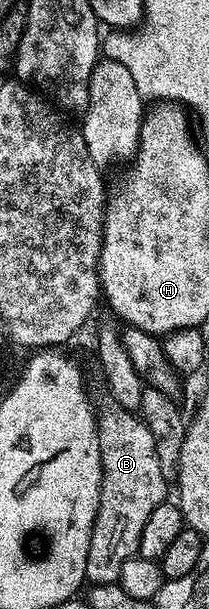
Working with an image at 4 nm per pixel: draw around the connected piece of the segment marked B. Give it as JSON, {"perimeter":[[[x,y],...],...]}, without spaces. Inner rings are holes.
{"perimeter":[[[102,409],[97,419],[97,435],[101,453],[101,495],[97,515],[93,521],[91,544],[87,548],[87,568],[85,569],[86,579],[93,584],[118,581],[123,562],[138,553],[140,536],[148,517],[167,498],[165,496],[167,480],[163,476],[163,468],[159,468],[159,456],[155,452],[155,436],[151,436],[151,428],[147,428],[144,420],[132,409],[112,409],[105,411]]]}

